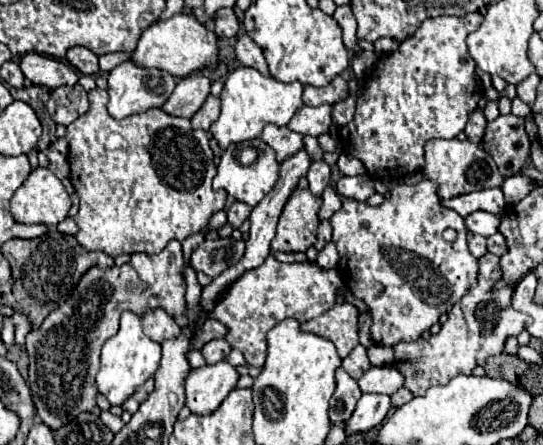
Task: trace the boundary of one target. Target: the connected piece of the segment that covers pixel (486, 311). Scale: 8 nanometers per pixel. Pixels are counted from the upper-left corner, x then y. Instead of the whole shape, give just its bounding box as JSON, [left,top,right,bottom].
[391,254,525,396]

